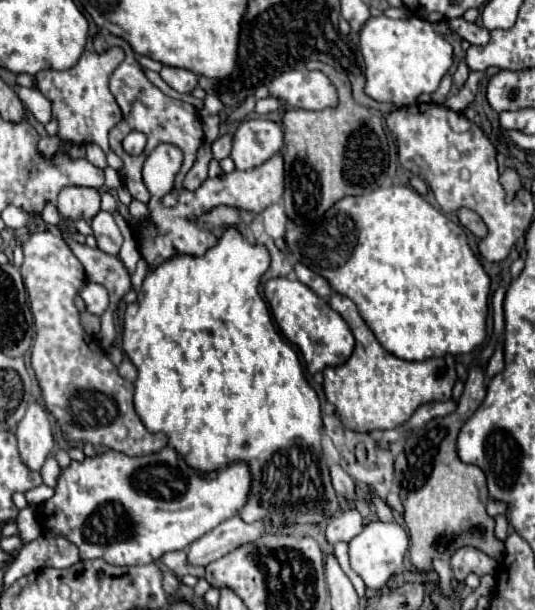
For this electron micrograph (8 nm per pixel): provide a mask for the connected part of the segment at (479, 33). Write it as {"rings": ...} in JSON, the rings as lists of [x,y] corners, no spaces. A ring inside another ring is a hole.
{"rings":[[[463,17],[451,19],[451,21],[447,21],[447,23],[449,23],[449,27],[451,27],[461,39],[469,41],[471,45],[485,45],[485,43],[489,41],[489,31],[487,31],[485,27],[479,27],[479,25],[475,25],[475,23],[469,23],[469,21],[465,21]]]}

